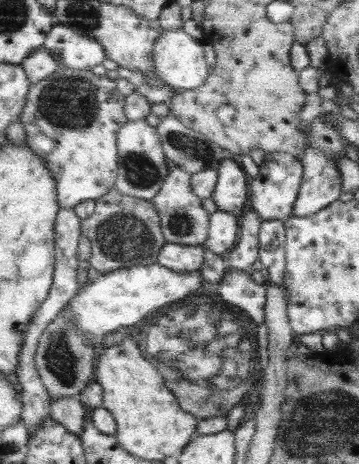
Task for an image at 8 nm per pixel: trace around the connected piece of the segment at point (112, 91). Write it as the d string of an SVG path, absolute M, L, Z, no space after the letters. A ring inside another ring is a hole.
M62 65L57 74L47 80L32 83L29 102L25 106L22 124L27 129L29 146L45 160L47 168L53 172L57 180L61 208L77 208L87 200L99 200L116 188L119 180L119 130L129 121L127 112L127 96L117 88L117 80L107 76L97 76L92 69L75 70Z

